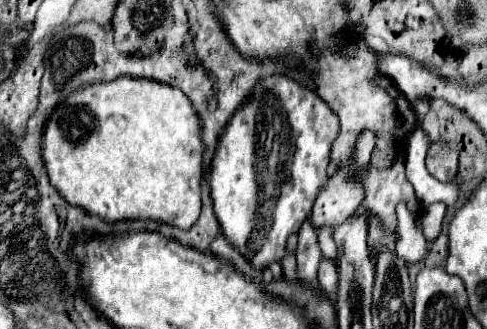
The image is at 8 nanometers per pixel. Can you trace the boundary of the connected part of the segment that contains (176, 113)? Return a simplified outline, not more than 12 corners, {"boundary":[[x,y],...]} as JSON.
{"boundary":[[118,77],[54,109],[42,157],[108,223],[190,229],[200,117]]}

